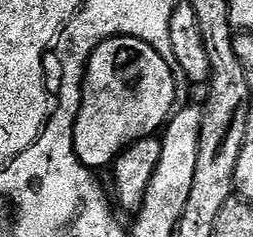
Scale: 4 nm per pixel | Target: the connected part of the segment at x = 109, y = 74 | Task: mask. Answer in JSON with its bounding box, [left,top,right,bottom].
[75,37,175,171]

